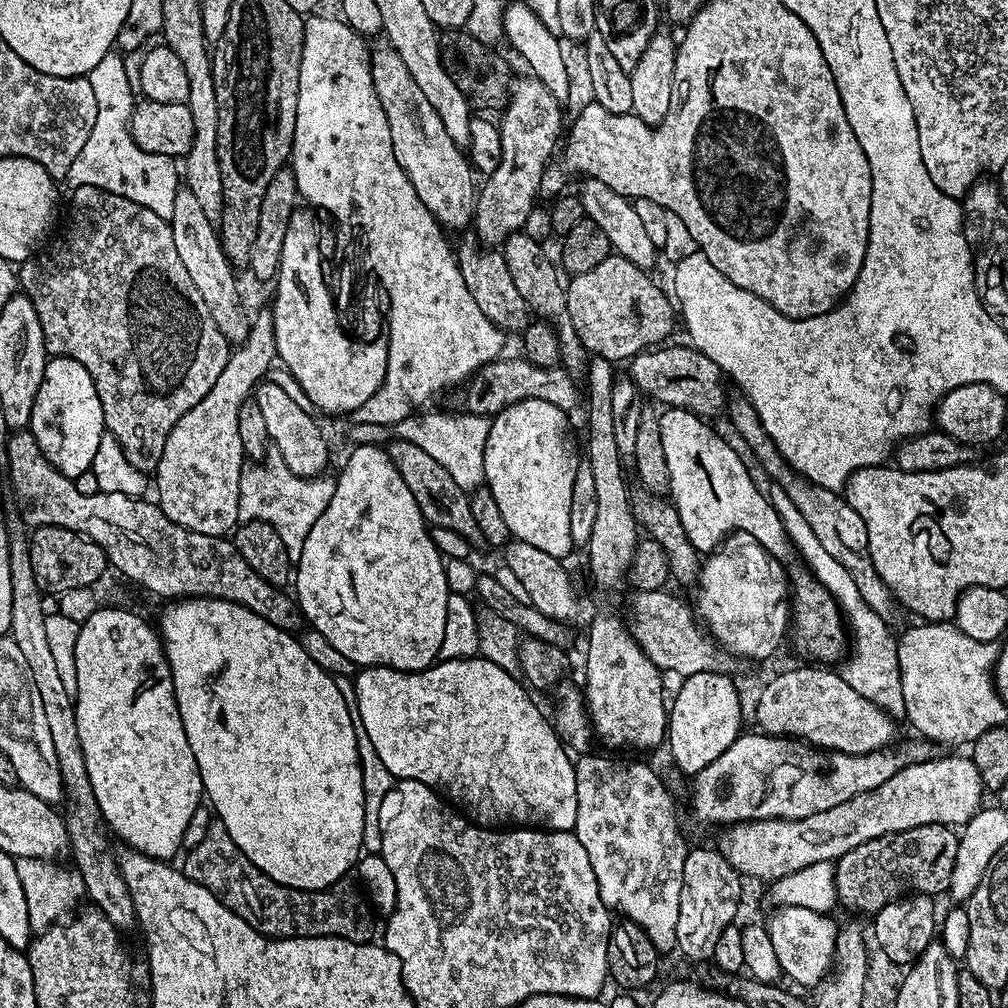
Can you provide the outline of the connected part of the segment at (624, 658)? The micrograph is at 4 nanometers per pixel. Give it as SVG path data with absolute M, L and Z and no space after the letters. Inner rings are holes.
M598 614L593 618L588 630L584 682L585 704L598 740L640 750L663 745L668 718L662 700L661 671L642 653L621 617Z

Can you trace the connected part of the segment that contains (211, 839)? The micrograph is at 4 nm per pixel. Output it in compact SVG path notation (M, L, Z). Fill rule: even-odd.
M219 822L212 823L206 830L206 838L198 842L198 846L187 849L182 871L194 882L206 886L214 898L218 898L238 918L242 918L254 930L258 930L263 936L273 938L287 938L290 936L337 936L343 940L353 940L359 944L367 944L373 939L376 932L376 920L374 908L369 903L367 895L355 883L351 884L351 879L345 878L334 882L329 888L319 888L318 890L306 890L305 888L291 888L285 884L274 882L246 854L238 850L234 838L226 830L226 826Z

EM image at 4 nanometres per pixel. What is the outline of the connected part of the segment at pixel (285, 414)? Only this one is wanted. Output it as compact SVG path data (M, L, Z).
M260 382L255 387L254 402L258 410L262 410L271 447L284 459L295 476L319 477L325 471L324 459L328 456L328 444L324 441L315 418L311 416L313 413L299 399L296 401L282 385L268 383Z

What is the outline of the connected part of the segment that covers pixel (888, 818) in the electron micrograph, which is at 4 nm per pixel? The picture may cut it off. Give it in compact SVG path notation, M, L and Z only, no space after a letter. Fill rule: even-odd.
M967 755L933 758L922 764L911 764L894 778L890 778L882 786L870 790L866 794L858 794L850 798L850 802L842 802L842 806L834 806L831 810L810 814L810 818L797 820L749 820L746 824L734 824L723 829L724 837L718 843L719 851L728 860L728 865L735 868L741 877L753 876L756 880L771 882L784 875L794 874L804 866L816 862L835 862L845 856L854 846L862 846L862 842L870 842L885 834L894 834L902 830L910 830L927 824L946 824L963 826L975 812L980 811L986 789L974 762Z

